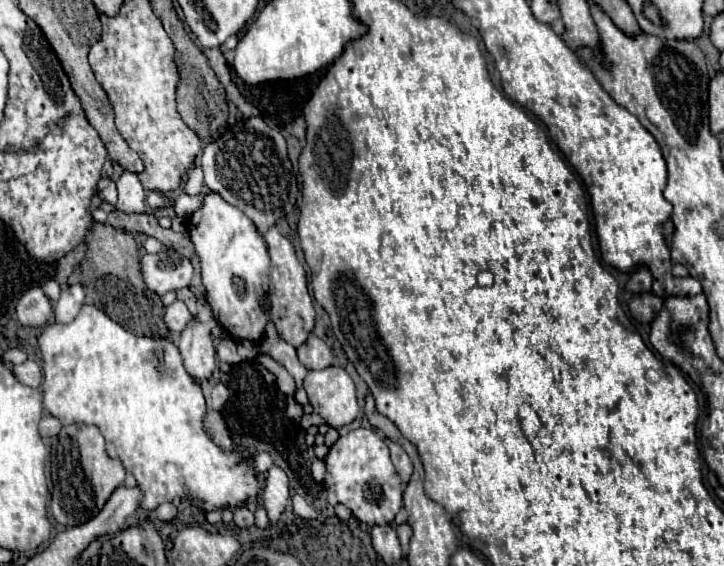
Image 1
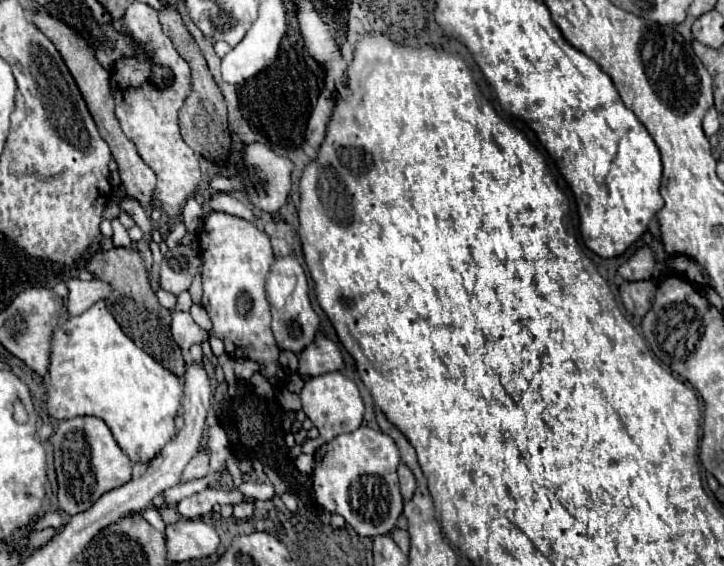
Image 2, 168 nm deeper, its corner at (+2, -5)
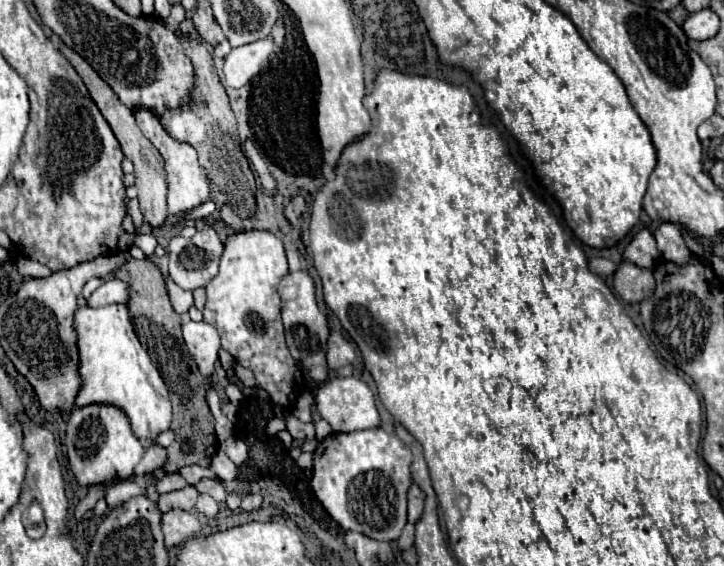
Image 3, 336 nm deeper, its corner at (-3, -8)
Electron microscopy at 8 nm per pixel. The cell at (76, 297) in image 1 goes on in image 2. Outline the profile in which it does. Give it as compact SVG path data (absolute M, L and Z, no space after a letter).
M64 271L59 274L59 277L70 289L68 303L66 303L68 315L80 315L80 313L84 313L94 303L106 299L110 295L110 291L112 291L112 287L106 281L100 281L100 279L82 281L82 279L76 279L76 277L67 277Z

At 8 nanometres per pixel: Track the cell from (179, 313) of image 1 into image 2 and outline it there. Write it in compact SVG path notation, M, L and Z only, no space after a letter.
M182 311L180 313L172 313L172 327L170 327L170 331L172 331L174 341L180 345L180 349L184 353L188 353L188 349L194 343L200 345L202 341L208 339L208 331L198 327L190 313L182 313Z

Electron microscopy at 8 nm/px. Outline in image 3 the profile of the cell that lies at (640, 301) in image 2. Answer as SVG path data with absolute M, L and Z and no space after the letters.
M621 262L613 278L613 288L627 304L639 304L655 292L655 278L651 270Z

